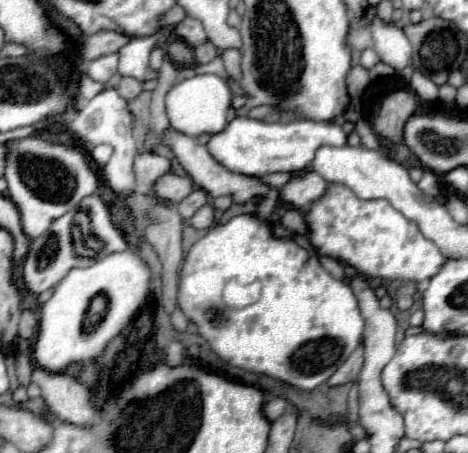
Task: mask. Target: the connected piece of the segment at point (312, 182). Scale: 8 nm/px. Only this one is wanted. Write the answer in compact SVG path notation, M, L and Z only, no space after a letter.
M312 171L308 177L296 177L292 185L284 185L284 189L280 189L280 199L296 207L304 207L318 201L326 193L326 187L328 183L316 171Z

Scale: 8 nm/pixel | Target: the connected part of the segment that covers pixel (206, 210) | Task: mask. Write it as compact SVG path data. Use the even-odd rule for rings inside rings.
M204 205L202 209L196 211L196 215L188 221L192 227L196 229L208 229L216 223L216 215L214 215L214 207L212 205Z

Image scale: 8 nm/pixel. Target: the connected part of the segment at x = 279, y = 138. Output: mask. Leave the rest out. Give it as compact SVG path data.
M234 117L222 133L212 135L208 141L208 151L216 161L220 161L228 171L266 177L276 171L292 171L310 167L314 155L320 147L344 147L348 143L348 133L342 131L336 123L318 123L308 119L296 121L278 121L278 123L264 123L258 119L248 117Z

